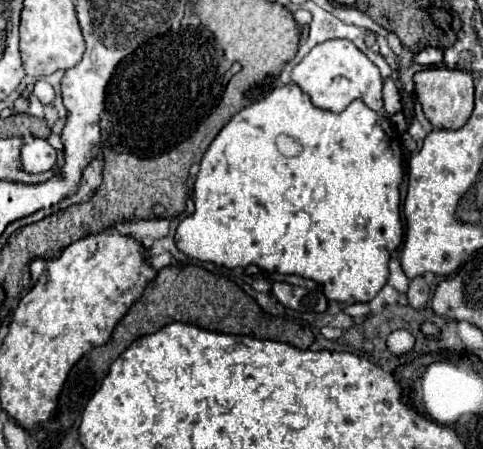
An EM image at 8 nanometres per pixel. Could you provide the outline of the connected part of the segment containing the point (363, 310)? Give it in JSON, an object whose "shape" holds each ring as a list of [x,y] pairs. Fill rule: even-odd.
{"shape":[[[344,304],[342,306],[342,312],[352,316],[352,318],[362,318],[366,314],[370,314],[370,307],[368,304]]]}

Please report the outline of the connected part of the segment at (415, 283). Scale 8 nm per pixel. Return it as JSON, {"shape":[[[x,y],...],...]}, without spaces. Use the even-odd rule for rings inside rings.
{"shape":[[[418,276],[418,278],[414,278],[414,280],[410,282],[410,288],[408,288],[406,296],[408,296],[408,302],[410,302],[410,306],[412,306],[414,310],[422,310],[422,308],[426,306],[426,302],[428,302],[428,298],[430,298],[430,288],[428,288],[428,284],[424,282],[422,276]]]}

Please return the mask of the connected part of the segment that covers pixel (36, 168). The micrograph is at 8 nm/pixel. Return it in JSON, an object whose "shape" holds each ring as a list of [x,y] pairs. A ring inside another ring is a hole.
{"shape":[[[30,138],[20,148],[20,168],[28,174],[42,174],[56,162],[56,150],[42,138]]]}

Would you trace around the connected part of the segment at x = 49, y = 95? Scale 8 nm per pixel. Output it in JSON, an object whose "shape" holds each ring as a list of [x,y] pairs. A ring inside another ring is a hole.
{"shape":[[[38,80],[34,84],[34,94],[38,96],[38,100],[42,104],[50,104],[54,100],[54,88],[48,82],[44,82],[44,80]]]}

